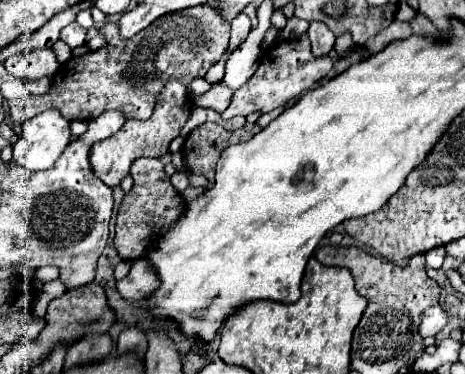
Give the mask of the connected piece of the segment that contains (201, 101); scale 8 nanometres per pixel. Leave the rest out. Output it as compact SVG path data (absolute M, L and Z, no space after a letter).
M216 83L216 85L212 85L212 89L210 89L208 93L198 95L198 97L194 97L192 101L194 101L196 107L208 107L208 109L214 109L214 111L222 113L222 111L228 107L228 103L230 103L232 93L234 93L234 91L228 89L226 85Z

